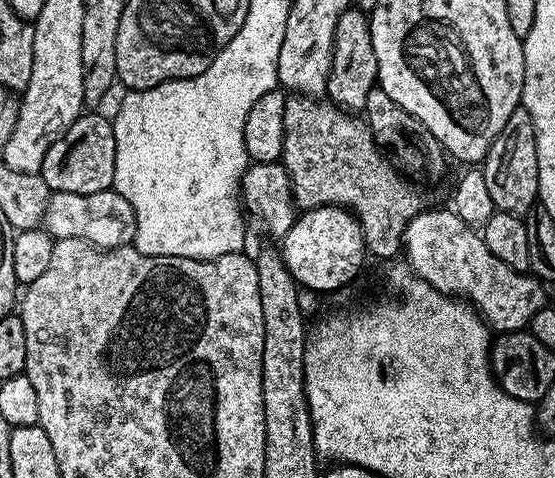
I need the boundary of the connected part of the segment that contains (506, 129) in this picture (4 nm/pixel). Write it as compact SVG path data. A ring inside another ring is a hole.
M524 106L514 110L511 118L507 118L507 126L503 126L495 142L491 142L491 150L483 161L483 171L496 211L525 214L538 203L539 154L535 146L535 122L531 122L531 114Z

